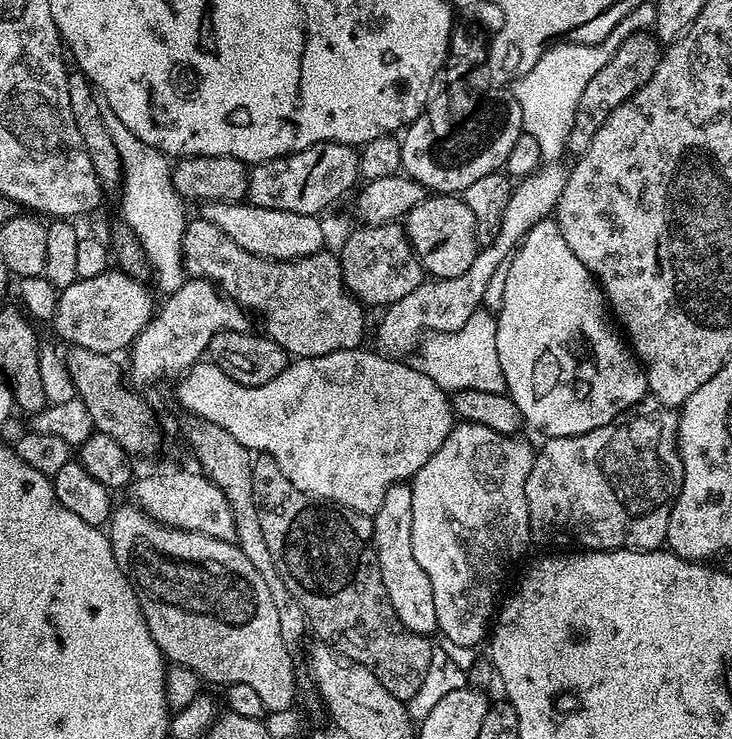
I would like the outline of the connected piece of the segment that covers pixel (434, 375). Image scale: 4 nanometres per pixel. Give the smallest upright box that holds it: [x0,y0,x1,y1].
[419,311,504,394]

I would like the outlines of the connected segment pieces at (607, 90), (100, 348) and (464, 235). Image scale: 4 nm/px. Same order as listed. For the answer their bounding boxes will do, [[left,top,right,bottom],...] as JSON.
[[566,34,661,154],[50,270,154,356],[402,195,478,280]]

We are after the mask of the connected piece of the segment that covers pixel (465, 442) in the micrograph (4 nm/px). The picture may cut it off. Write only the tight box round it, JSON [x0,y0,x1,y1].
[410,422,534,648]

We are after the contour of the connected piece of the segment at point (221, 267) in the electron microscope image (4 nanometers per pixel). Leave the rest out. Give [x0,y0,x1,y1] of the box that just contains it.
[182,218,365,358]

